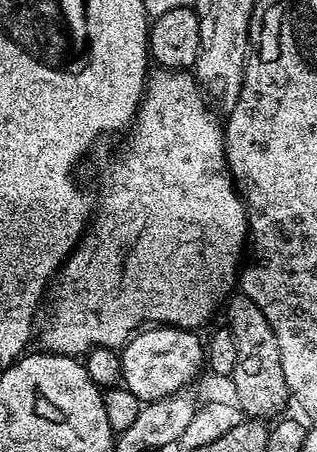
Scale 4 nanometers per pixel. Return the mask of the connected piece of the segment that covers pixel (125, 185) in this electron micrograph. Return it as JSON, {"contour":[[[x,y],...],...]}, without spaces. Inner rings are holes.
{"contour":[[[161,68],[160,70],[154,71],[152,75],[148,77],[147,83],[145,85],[145,95],[141,98],[141,106],[137,109],[137,119],[131,129],[132,141],[130,153],[129,155],[125,156],[124,161],[120,163],[116,171],[112,172],[112,177],[108,179],[108,185],[106,186],[104,191],[105,204],[102,205],[101,216],[100,218],[95,218],[93,221],[91,221],[91,230],[84,233],[84,235],[81,237],[80,243],[78,243],[76,248],[72,249],[72,252],[69,254],[69,256],[64,259],[62,269],[59,273],[59,279],[56,281],[56,284],[53,288],[53,301],[51,301],[52,296],[51,299],[48,301],[48,304],[50,303],[49,325],[46,326],[45,333],[43,333],[41,336],[42,342],[45,343],[42,345],[44,345],[44,347],[48,349],[48,351],[56,352],[58,356],[75,356],[81,358],[84,357],[86,352],[90,352],[92,348],[115,348],[120,350],[124,348],[126,342],[128,342],[131,337],[136,336],[137,333],[146,326],[168,326],[171,328],[188,328],[190,330],[201,330],[201,327],[203,327],[204,324],[212,318],[213,311],[215,311],[217,307],[218,311],[218,309],[222,307],[223,301],[226,299],[226,297],[228,297],[230,293],[234,291],[235,285],[238,283],[239,280],[239,265],[242,263],[241,251],[243,251],[244,248],[246,251],[247,248],[247,237],[249,234],[249,213],[245,210],[245,202],[241,199],[241,193],[237,191],[234,173],[230,172],[229,164],[225,161],[225,134],[223,131],[222,121],[220,119],[217,121],[216,114],[218,115],[218,113],[214,111],[214,109],[207,103],[207,97],[205,93],[201,91],[201,86],[197,83],[196,75],[194,75],[192,71]]]}

